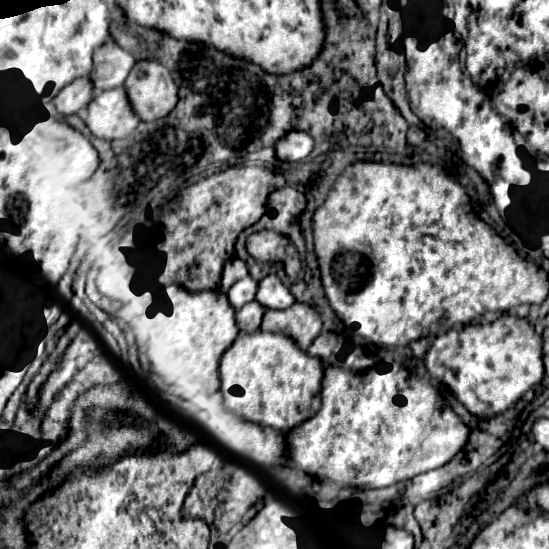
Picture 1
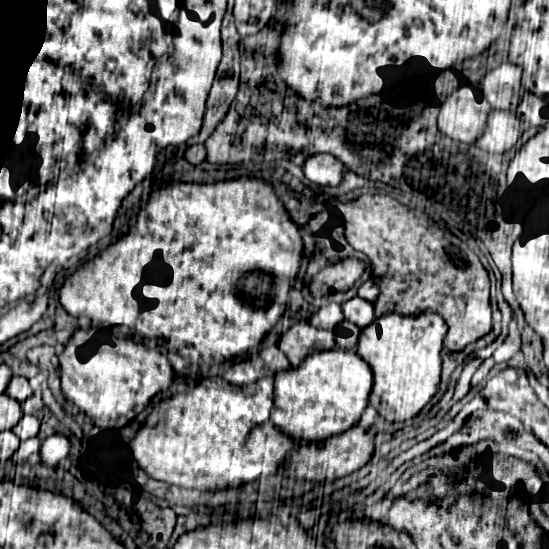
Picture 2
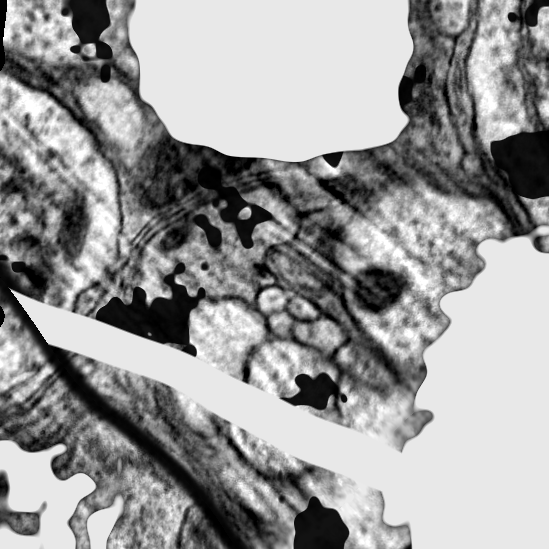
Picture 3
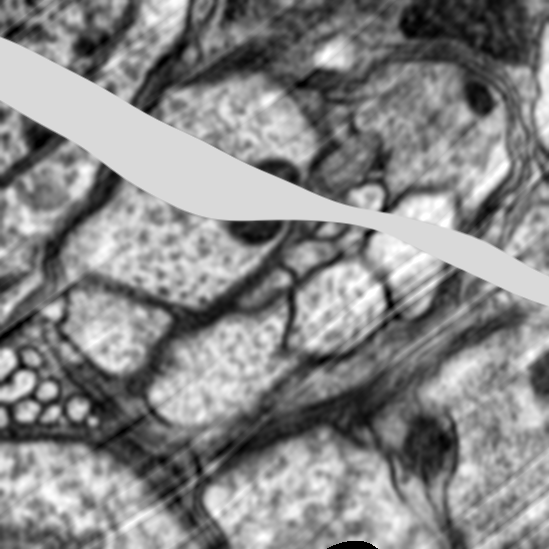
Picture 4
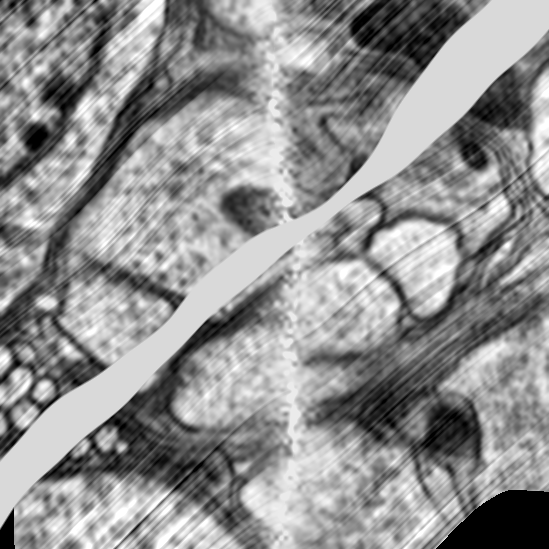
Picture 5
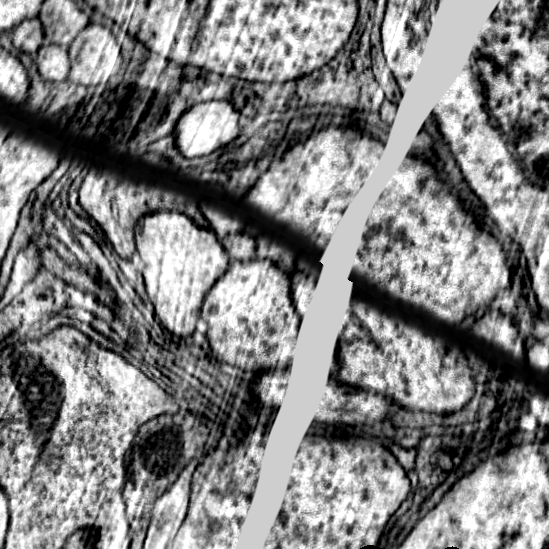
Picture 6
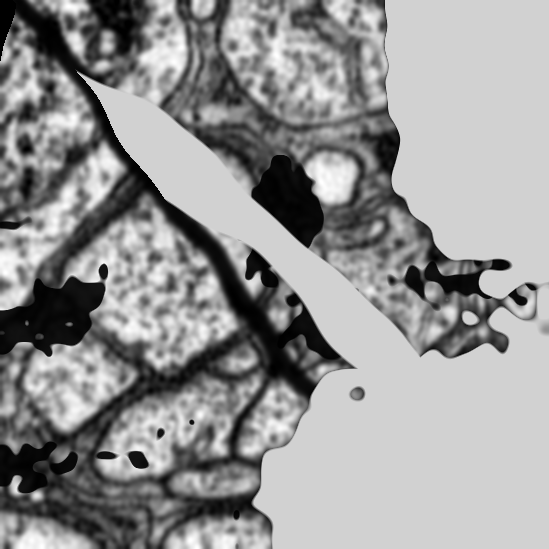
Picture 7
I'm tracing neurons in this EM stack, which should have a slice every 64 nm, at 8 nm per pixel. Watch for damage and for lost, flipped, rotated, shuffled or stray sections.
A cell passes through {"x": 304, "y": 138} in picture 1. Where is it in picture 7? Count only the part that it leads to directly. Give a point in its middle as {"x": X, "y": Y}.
{"x": 331, "y": 179}

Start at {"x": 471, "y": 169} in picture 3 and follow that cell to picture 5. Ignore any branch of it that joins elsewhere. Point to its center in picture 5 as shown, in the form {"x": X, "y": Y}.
{"x": 161, "y": 84}

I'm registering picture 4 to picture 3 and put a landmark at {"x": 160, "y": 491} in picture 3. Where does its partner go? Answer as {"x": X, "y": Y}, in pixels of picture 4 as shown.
{"x": 482, "y": 404}

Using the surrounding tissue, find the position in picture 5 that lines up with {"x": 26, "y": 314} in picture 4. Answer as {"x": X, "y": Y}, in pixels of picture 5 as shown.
{"x": 24, "y": 307}

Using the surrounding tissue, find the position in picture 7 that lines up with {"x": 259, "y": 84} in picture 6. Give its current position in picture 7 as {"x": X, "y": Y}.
{"x": 294, "y": 125}

